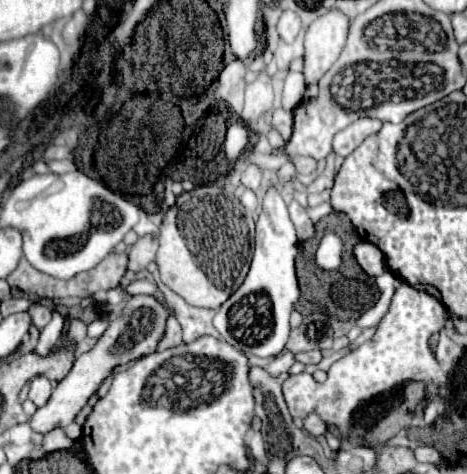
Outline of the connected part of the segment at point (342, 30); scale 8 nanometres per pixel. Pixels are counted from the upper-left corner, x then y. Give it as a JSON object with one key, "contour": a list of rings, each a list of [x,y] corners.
{"contour":[[[330,10],[308,26],[304,38],[304,46],[306,46],[304,76],[308,84],[320,80],[330,70],[330,66],[338,60],[346,44],[348,28],[350,28],[350,20],[340,10]]]}

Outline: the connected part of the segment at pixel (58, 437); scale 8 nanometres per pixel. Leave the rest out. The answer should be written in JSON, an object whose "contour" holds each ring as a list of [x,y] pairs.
{"contour":[[[56,428],[56,430],[52,430],[52,432],[48,432],[48,434],[44,436],[40,448],[42,448],[42,454],[46,456],[46,454],[50,454],[50,452],[66,450],[66,448],[70,448],[70,446],[72,446],[72,440],[66,438],[60,428]]]}

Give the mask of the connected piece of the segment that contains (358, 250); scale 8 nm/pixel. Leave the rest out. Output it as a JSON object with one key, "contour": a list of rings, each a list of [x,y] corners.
{"contour":[[[360,242],[354,246],[354,258],[356,262],[362,266],[362,270],[366,270],[368,274],[382,274],[382,254],[380,248],[376,248],[370,242]]]}

